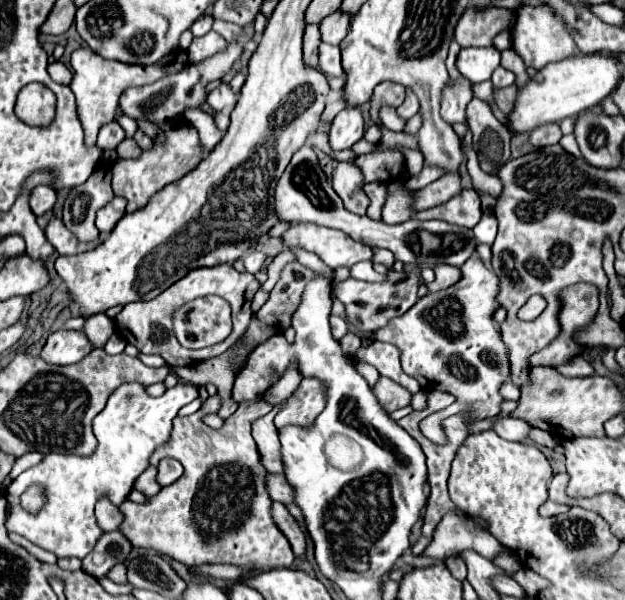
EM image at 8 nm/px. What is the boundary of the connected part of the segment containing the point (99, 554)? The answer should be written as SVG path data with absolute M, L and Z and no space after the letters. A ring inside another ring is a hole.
M106 532L94 550L82 560L82 570L90 576L104 578L116 564L124 564L132 552L132 544L122 532Z

